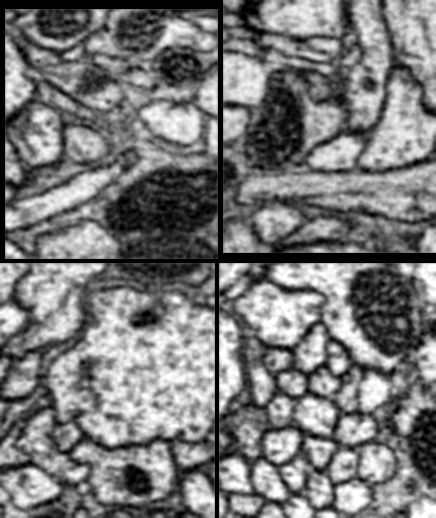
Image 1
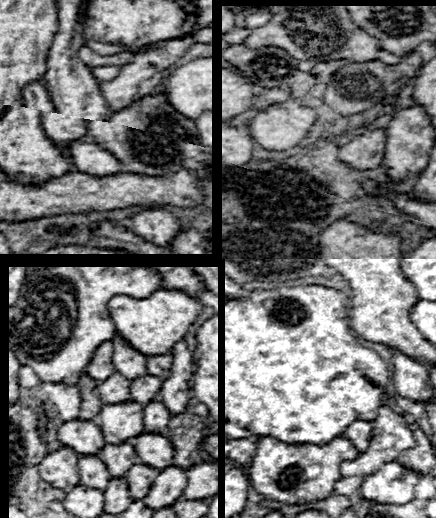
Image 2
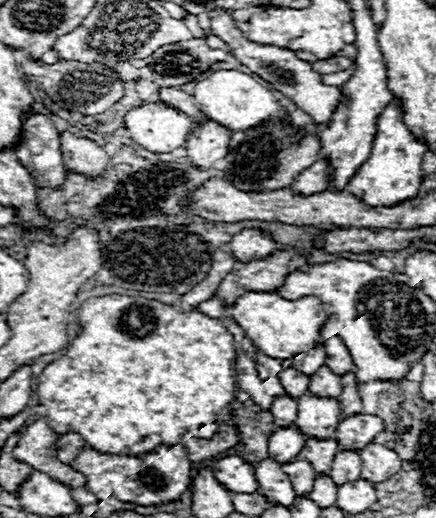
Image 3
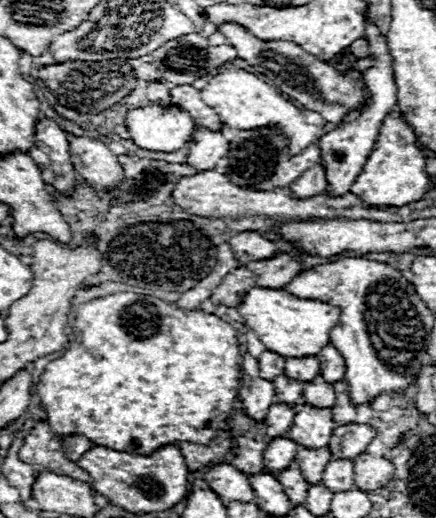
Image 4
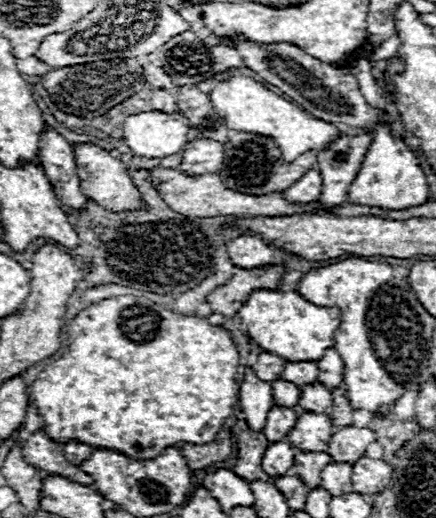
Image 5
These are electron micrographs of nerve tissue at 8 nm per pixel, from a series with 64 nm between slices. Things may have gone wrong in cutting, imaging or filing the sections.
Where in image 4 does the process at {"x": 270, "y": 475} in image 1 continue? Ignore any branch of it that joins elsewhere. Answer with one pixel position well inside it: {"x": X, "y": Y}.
{"x": 270, "y": 497}

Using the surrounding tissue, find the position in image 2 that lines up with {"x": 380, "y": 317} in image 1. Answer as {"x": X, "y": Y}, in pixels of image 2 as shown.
{"x": 56, "y": 319}

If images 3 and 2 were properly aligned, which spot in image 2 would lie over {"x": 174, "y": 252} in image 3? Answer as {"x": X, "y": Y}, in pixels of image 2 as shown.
{"x": 251, "y": 250}

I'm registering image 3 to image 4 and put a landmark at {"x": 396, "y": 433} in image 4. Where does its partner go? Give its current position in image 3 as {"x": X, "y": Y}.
{"x": 401, "y": 428}

